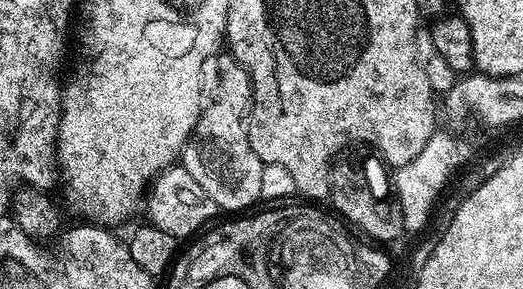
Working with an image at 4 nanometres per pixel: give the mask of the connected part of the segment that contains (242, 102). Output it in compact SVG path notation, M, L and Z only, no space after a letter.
M219 51L213 53L208 59L204 59L202 64L202 110L192 135L182 149L180 165L181 168L188 171L188 175L192 175L192 179L196 179L196 183L200 183L204 195L208 195L208 199L212 199L212 203L219 210L246 211L259 204L257 201L258 196L262 193L264 166L262 160L256 155L256 151L252 151L252 143L246 134L251 100L250 72L229 51Z

